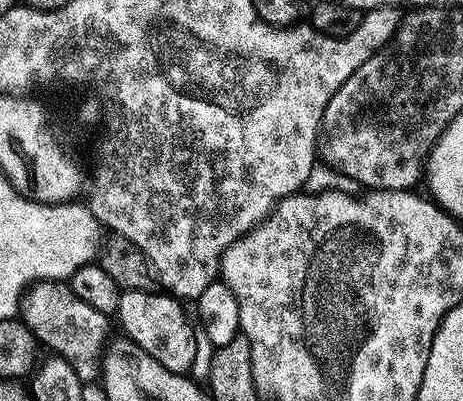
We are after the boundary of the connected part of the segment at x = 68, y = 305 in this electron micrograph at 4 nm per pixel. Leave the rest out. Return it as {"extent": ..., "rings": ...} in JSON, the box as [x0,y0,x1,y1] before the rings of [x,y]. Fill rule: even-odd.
{"extent":[20,281,109,384],"rings":[[[41,281],[33,284],[22,296],[20,304],[22,322],[31,329],[37,344],[49,347],[49,352],[68,362],[78,373],[83,384],[97,382],[102,375],[100,358],[104,355],[104,342],[108,339],[109,316],[98,309],[78,301],[64,281]]]}

